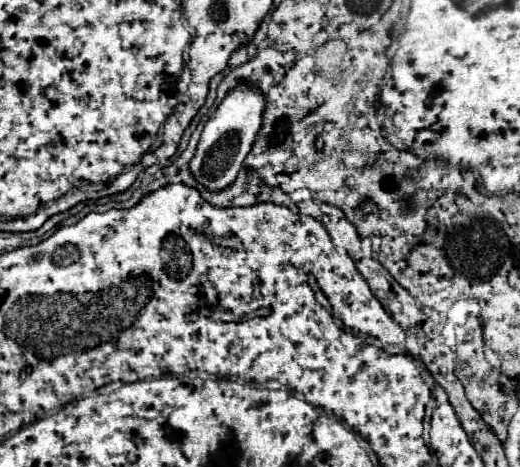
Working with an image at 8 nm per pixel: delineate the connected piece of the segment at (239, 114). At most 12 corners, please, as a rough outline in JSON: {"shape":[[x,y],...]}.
{"shape":[[226,93],[190,171],[210,191],[236,179],[260,131],[264,93]]}

